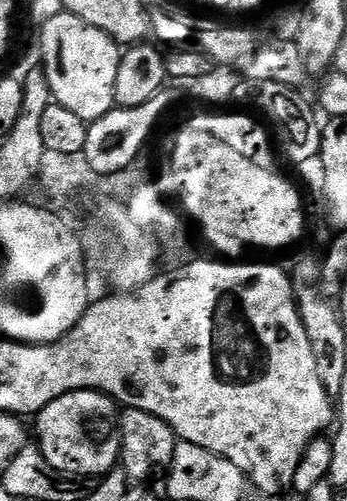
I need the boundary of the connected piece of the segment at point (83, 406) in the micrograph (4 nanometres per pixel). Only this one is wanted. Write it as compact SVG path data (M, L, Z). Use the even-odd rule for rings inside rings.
M71 391L70 393L66 393L62 397L50 401L50 405L43 407L35 416L34 422L36 422L36 431L34 427L35 438L36 435L40 438L40 440L38 440L40 452L46 457L46 461L50 461L50 465L54 465L54 469L58 469L66 476L75 477L77 475L90 475L93 477L104 477L121 462L120 444L122 442L122 411L116 400L110 398L102 391Z

